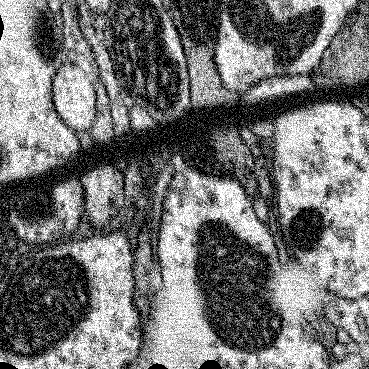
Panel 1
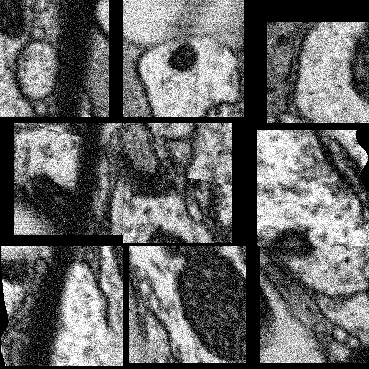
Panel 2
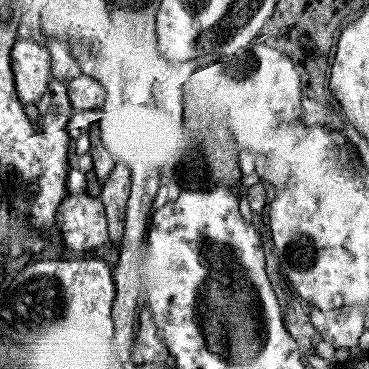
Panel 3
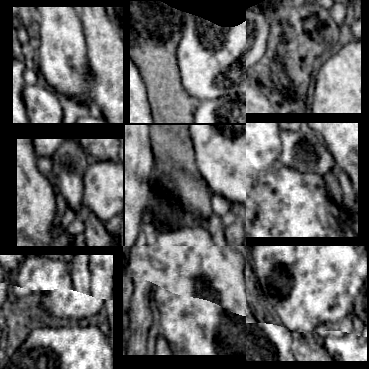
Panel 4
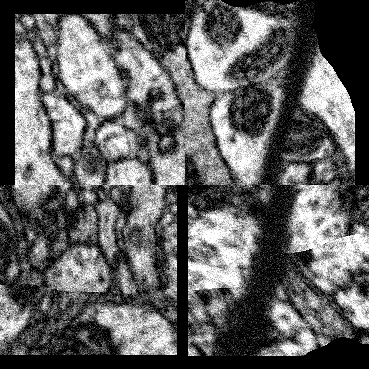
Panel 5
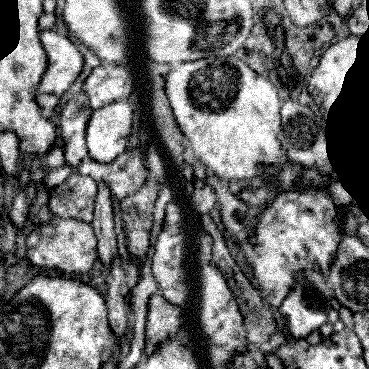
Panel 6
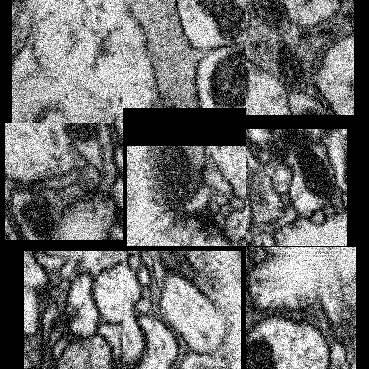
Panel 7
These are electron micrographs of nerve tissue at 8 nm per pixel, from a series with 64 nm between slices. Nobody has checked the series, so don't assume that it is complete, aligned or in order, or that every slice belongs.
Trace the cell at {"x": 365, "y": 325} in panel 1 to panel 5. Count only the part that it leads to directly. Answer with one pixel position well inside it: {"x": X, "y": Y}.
{"x": 367, "y": 307}

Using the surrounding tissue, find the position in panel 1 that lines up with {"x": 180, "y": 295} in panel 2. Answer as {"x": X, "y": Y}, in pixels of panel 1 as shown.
{"x": 203, "y": 286}

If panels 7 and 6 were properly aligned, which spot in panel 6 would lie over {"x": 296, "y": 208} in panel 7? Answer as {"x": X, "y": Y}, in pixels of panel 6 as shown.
{"x": 291, "y": 323}

